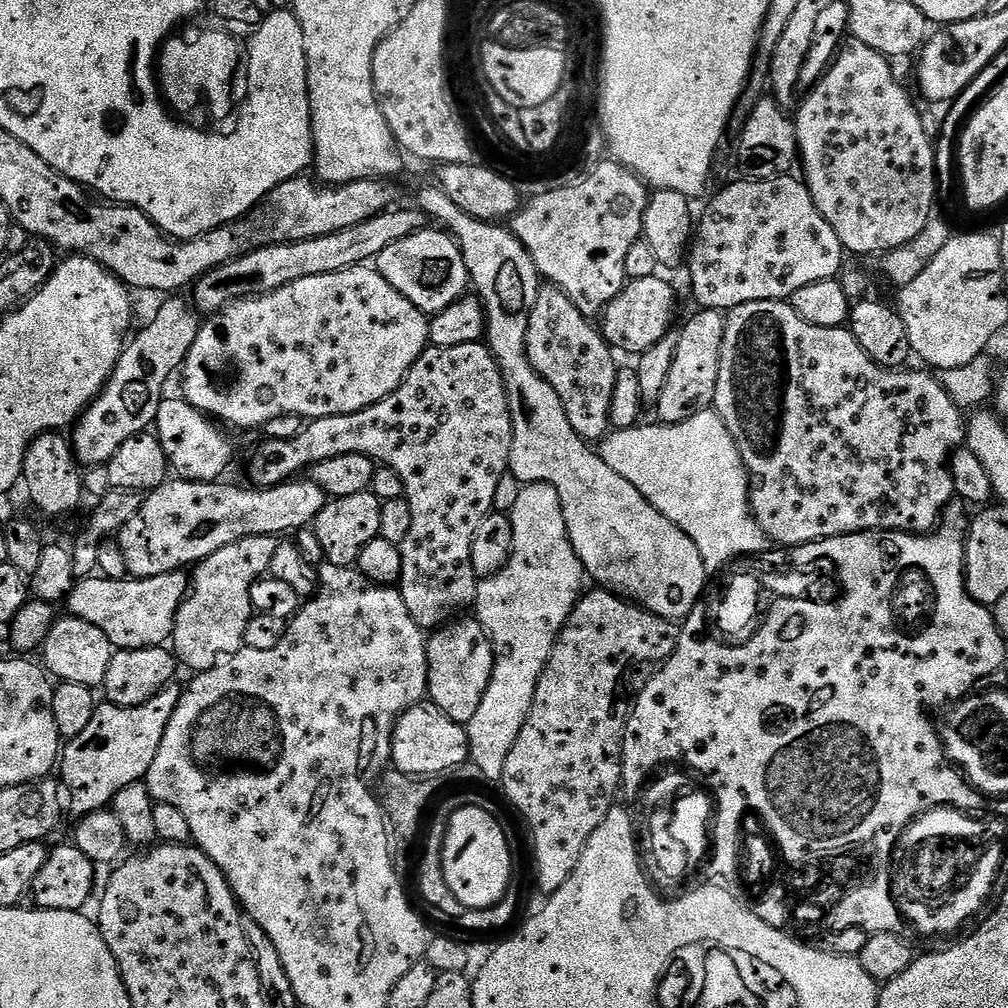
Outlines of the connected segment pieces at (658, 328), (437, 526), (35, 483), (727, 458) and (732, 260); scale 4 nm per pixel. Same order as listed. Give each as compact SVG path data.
M654 275L650 278L628 280L624 289L608 303L608 309L602 313L602 331L604 339L613 349L628 347L633 354L639 354L654 346L654 342L658 342L667 332L673 331L676 292L666 281L660 279L659 275Z
M487 343L459 344L449 348L429 346L420 355L418 362L414 362L414 366L410 366L410 374L406 374L402 386L398 386L398 390L394 390L394 394L382 398L382 402L378 402L374 406L366 406L354 414L338 414L330 418L318 418L305 423L296 437L289 440L265 439L263 443L257 446L256 453L253 454L252 461L248 464L248 476L252 479L249 481L257 488L273 488L276 484L282 484L299 477L303 473L300 472L303 468L304 471L310 470L318 462L326 462L326 458L338 458L342 454L366 454L377 465L394 470L394 474L398 474L398 478L402 478L404 499L408 501L412 516L410 534L406 534L406 542L399 544L402 554L402 574L398 585L398 590L406 602L406 610L410 610L410 618L414 618L414 622L419 628L435 630L449 623L453 618L459 617L463 613L460 612L463 608L471 609L475 605L478 577L472 561L474 534L478 534L478 526L482 526L482 522L493 511L492 503L494 502L494 494L497 493L498 482L502 481L503 475L509 473L508 463L510 462L510 446L512 445L512 414L508 391L504 385L504 374L500 370L500 363L496 361L494 354L488 349Z
M43 432L32 441L31 446L24 451L22 484L28 487L33 506L48 516L64 516L79 506L80 496L85 495L84 482L67 435Z
M715 410L696 412L688 420L677 424L659 422L641 423L634 428L622 428L609 431L599 441L600 457L614 470L614 474L622 474L630 486L634 486L645 498L678 530L682 530L698 546L698 554L702 554L705 573L712 574L719 568L727 569L731 560L739 556L752 558L755 552L764 552L770 548L768 535L758 526L752 516L750 503L750 477L742 462L742 454L722 418Z
M789 174L779 176L778 178L770 178L769 180L745 180L736 178L733 184L728 184L712 201L708 204L708 209L704 213L699 213L698 223L694 228L694 235L691 239L691 245L687 251L686 269L688 268L688 280L692 283L692 296L697 300L701 309L712 308L716 312L727 313L729 310L742 306L746 302L766 302L767 300L791 301L792 295L798 290L802 290L802 286L810 286L810 282L826 282L827 280L835 280L841 275L842 269L845 267L844 259L846 253L842 242L838 238L838 234L834 234L834 226L830 226L830 222L826 222L826 218L822 218L822 214L818 210L818 206L814 202L814 198L810 194L807 184L803 179L797 178L795 175Z

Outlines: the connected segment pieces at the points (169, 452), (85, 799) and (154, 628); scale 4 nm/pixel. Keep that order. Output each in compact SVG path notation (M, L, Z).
M166 396L161 400L154 434L159 438L171 471L179 479L215 483L223 477L221 475L232 460L232 446L218 427L220 426L215 421L198 411L183 397Z
M176 682L168 684L142 706L119 708L107 702L101 703L94 718L90 718L90 726L63 745L58 776L66 793L69 813L81 818L107 809L118 790L126 790L126 786L141 783L147 777L150 766L154 766L158 746L162 746L162 734L166 734L170 714L174 714L180 701L182 688L178 685Z
M187 571L158 574L154 578L137 580L125 578L122 580L109 580L103 574L88 576L84 580L76 581L76 588L70 593L66 601L71 615L82 622L90 622L90 626L98 626L106 638L110 638L113 649L121 648L158 648L167 645L172 638L172 631L176 625L176 615L182 602L188 597L190 591L190 576Z

